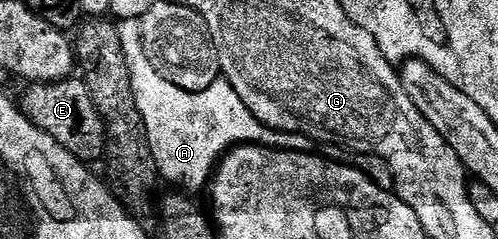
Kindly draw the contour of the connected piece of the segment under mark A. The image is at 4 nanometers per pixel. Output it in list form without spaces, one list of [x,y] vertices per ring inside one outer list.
[[[119,20],[118,29],[125,58],[128,59],[129,74],[132,78],[133,94],[137,108],[144,119],[148,142],[153,158],[159,167],[160,177],[171,184],[180,184],[180,189],[195,194],[198,188],[206,189],[213,179],[213,169],[225,155],[223,140],[232,140],[232,145],[262,144],[288,152],[310,153],[313,141],[309,136],[297,132],[278,132],[276,128],[266,128],[249,111],[245,102],[233,90],[233,86],[222,78],[200,92],[181,90],[155,67],[147,57],[143,45],[143,35],[139,20]]]

